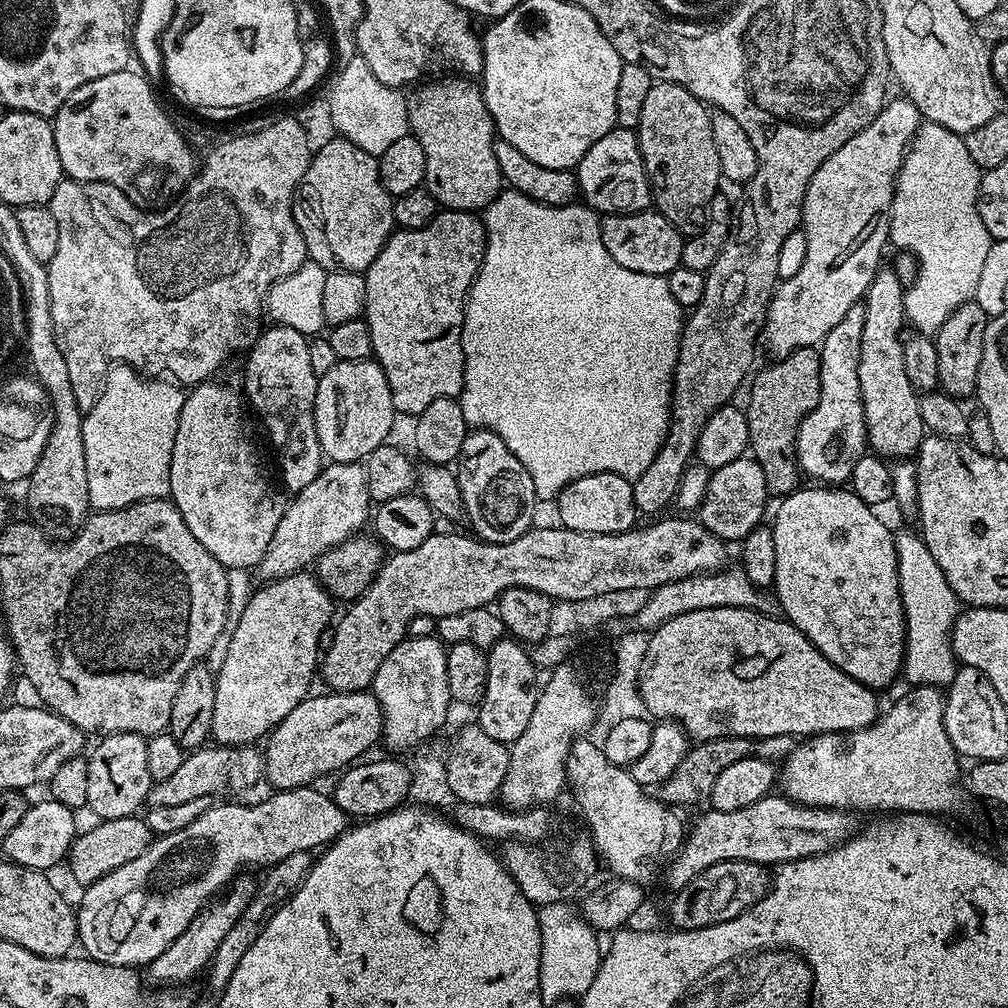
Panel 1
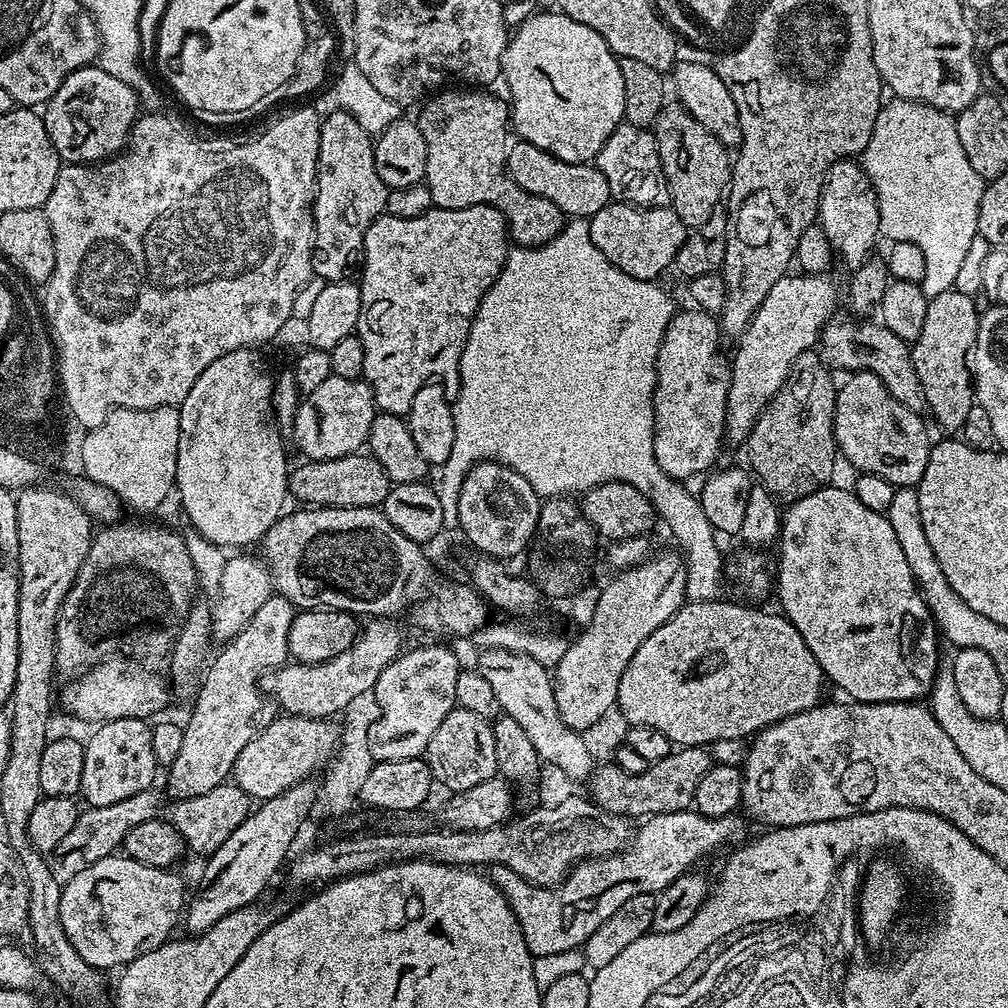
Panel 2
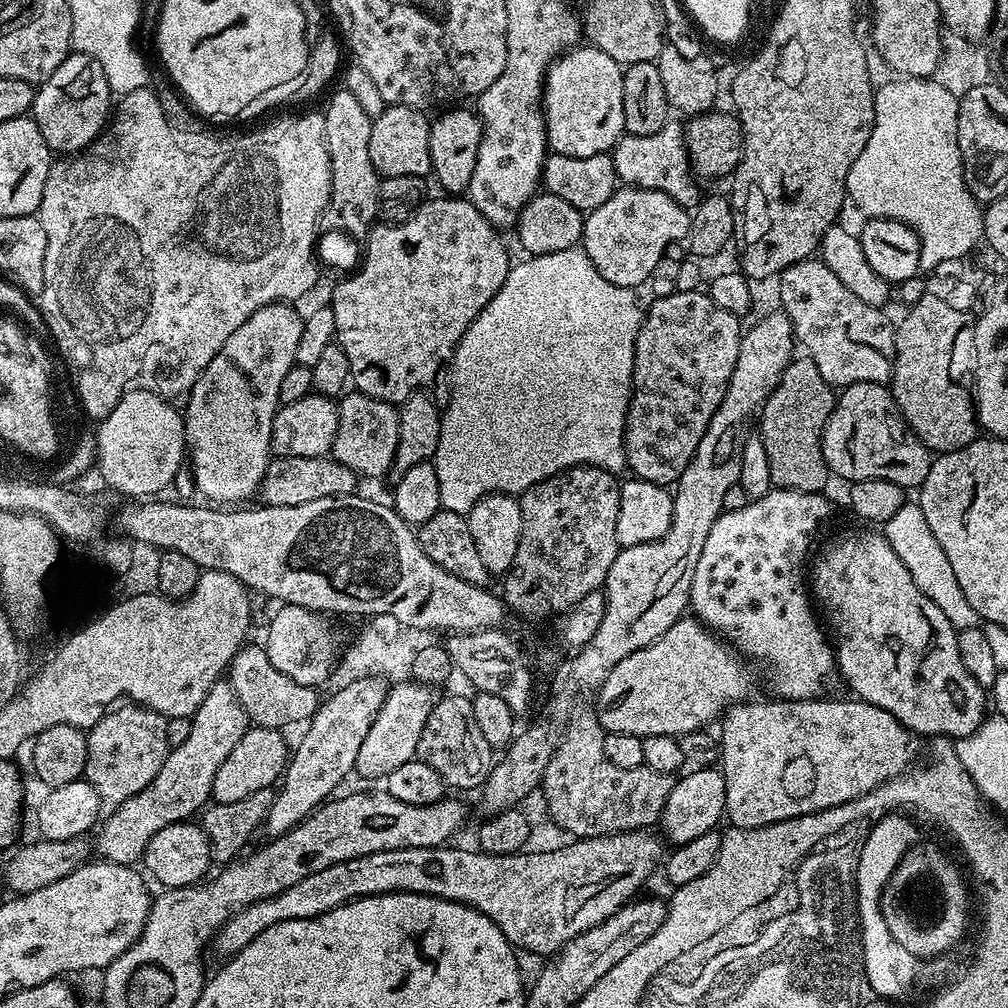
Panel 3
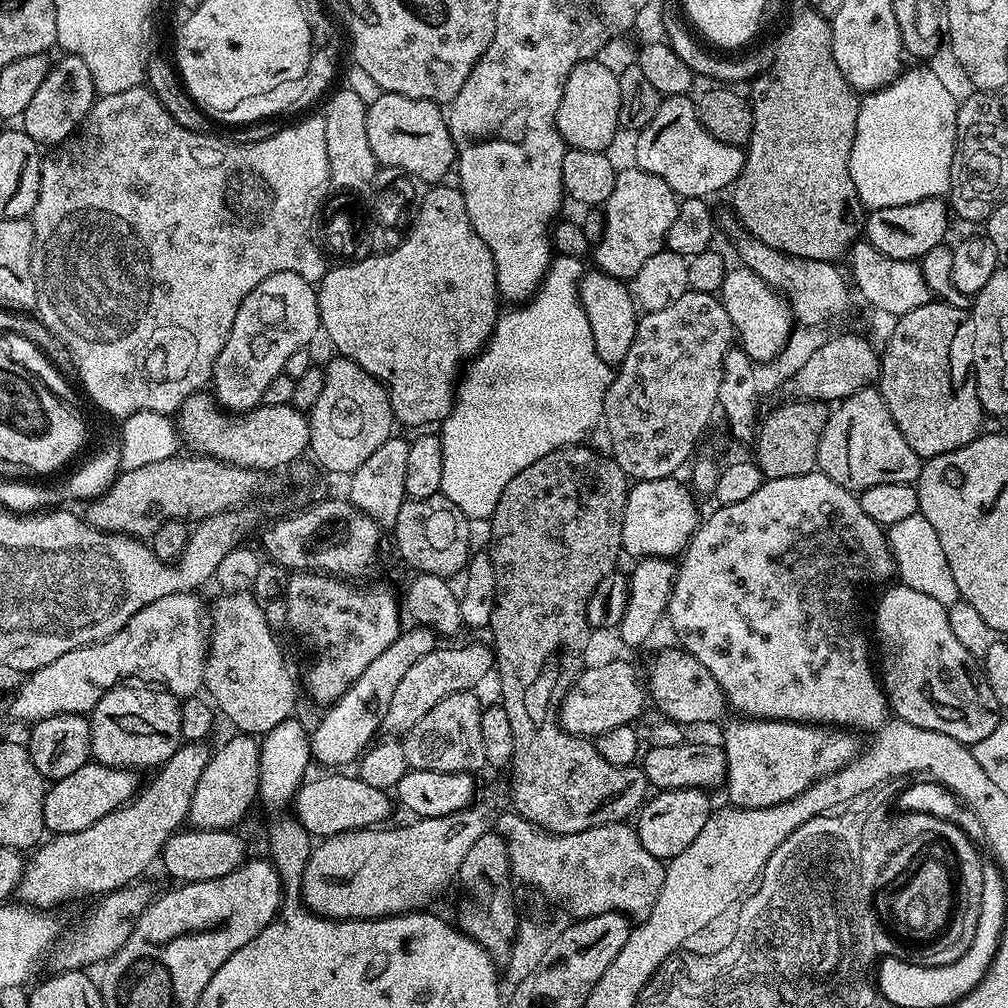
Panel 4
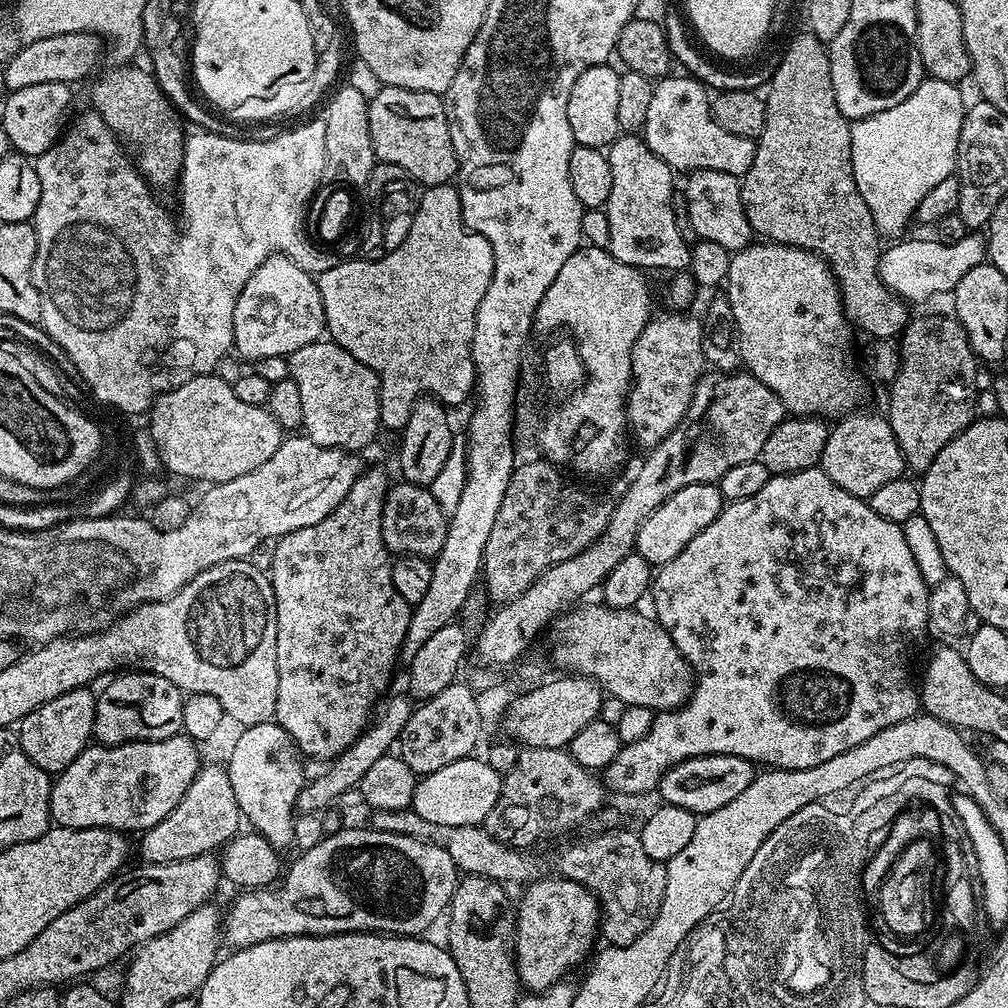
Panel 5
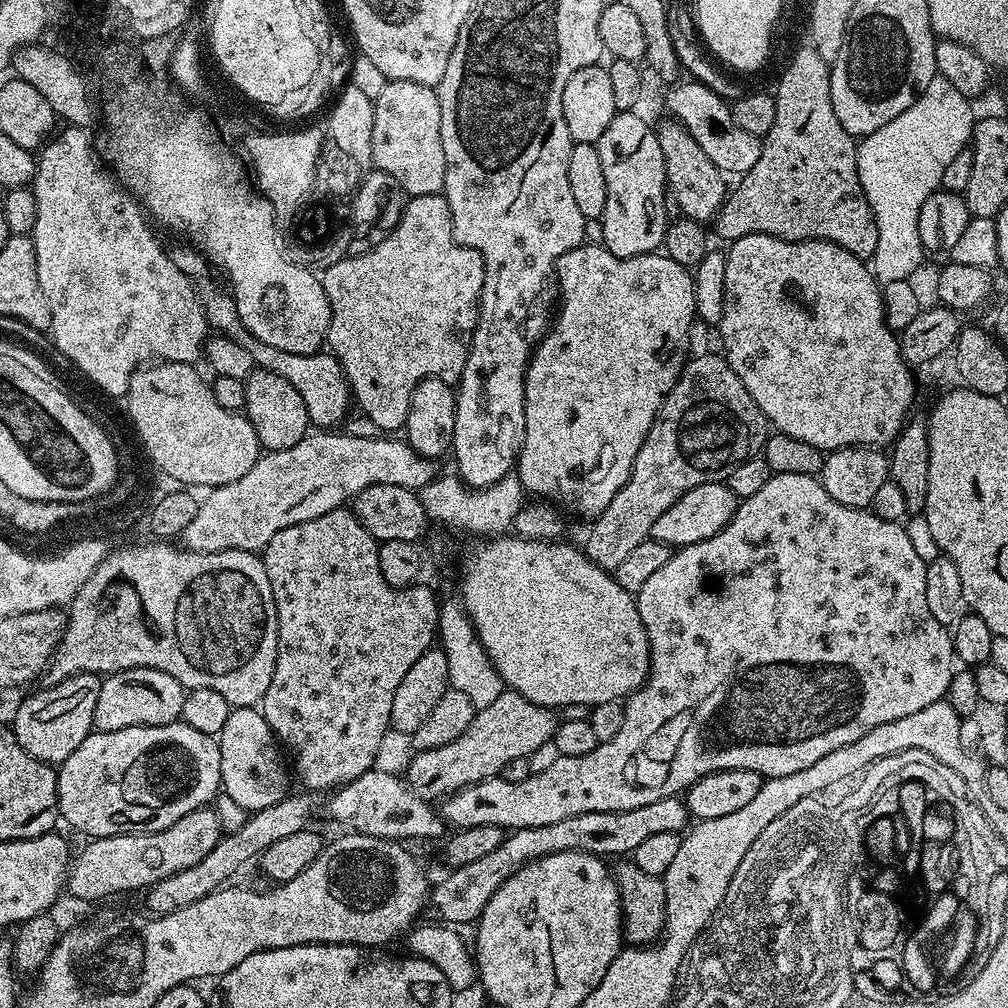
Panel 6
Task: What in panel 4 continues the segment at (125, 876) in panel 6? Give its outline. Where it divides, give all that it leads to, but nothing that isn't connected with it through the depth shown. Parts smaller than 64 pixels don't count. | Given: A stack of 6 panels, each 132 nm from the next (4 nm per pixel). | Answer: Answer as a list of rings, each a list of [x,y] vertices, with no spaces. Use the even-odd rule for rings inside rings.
[[[232,734],[232,737],[213,751],[206,762],[206,770],[202,770],[202,778],[198,778],[198,786],[194,786],[194,794],[190,798],[190,810],[187,823],[193,828],[202,830],[232,830],[236,823],[248,812],[252,803],[257,803],[260,791],[260,748],[261,741],[247,734]]]

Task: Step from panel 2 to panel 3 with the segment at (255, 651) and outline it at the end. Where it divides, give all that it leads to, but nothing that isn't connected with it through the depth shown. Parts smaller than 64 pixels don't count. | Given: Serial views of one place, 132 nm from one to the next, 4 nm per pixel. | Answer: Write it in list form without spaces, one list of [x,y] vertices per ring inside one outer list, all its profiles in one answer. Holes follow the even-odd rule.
[[[217,682],[210,694],[202,698],[202,706],[198,706],[190,719],[190,738],[186,738],[182,746],[169,751],[162,770],[158,770],[150,786],[146,786],[146,790],[138,790],[134,798],[126,798],[126,802],[115,805],[108,821],[106,816],[99,825],[95,833],[96,848],[107,863],[135,865],[143,857],[150,838],[154,838],[162,826],[191,821],[212,800],[218,766],[226,762],[230,750],[238,746],[238,738],[242,738],[242,734],[246,734],[250,727],[246,710],[238,702],[228,682]]]

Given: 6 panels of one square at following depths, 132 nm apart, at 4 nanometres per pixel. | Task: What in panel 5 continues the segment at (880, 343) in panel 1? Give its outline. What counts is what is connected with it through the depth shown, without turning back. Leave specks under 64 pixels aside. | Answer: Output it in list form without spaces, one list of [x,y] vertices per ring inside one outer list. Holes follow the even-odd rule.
[[[853,411],[835,421],[836,428],[834,424],[829,431],[819,467],[835,484],[842,486],[846,494],[867,498],[874,494],[874,490],[886,486],[886,482],[894,482],[894,478],[905,475],[906,465],[887,418],[860,411]]]

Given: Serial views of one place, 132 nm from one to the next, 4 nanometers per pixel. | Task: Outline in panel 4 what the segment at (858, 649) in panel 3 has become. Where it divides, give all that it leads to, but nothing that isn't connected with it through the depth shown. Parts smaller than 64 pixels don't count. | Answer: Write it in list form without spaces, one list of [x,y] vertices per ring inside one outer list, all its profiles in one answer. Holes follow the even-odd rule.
[[[899,582],[884,591],[876,606],[876,638],[880,652],[878,670],[881,687],[889,709],[897,719],[911,725],[947,734],[969,746],[977,744],[997,729],[1002,709],[991,693],[977,659],[951,633],[947,607]]]

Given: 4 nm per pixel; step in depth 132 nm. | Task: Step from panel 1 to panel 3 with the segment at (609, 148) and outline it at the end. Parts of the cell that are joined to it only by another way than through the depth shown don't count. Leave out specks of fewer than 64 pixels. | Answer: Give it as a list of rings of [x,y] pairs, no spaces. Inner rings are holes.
[[[676,118],[669,119],[668,124],[662,126],[662,130],[654,130],[654,134],[621,136],[610,155],[616,167],[617,181],[633,188],[658,190],[689,210],[695,209],[700,203],[702,191],[696,185],[698,180],[693,173],[692,164],[688,161],[681,121],[676,121]]]

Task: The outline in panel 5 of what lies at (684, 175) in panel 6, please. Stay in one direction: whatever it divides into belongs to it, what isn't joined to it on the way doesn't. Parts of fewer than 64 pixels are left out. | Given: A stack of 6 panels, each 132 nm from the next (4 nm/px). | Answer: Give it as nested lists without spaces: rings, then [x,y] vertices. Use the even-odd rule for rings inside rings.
[[[694,170],[683,177],[682,195],[687,202],[687,214],[697,239],[715,242],[729,253],[740,251],[753,243],[754,233],[742,206],[741,177],[718,170]]]

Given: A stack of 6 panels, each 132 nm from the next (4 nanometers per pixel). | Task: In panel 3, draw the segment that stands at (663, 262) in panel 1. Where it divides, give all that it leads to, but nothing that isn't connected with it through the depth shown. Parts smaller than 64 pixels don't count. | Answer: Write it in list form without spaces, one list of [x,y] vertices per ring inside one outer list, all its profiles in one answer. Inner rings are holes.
[[[620,186],[602,206],[585,215],[582,247],[606,282],[636,290],[651,278],[670,245],[678,243],[691,224],[689,209],[674,198],[658,190]]]

